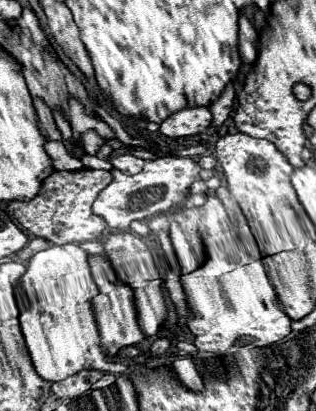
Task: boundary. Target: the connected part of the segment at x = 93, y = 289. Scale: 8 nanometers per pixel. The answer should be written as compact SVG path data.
M51 245L35 253L25 275L19 279L19 323L25 337L29 357L41 379L55 383L79 373L83 369L97 369L103 373L128 373L126 364L109 363L101 353L97 323L93 317L91 299L97 295L97 285L91 277L87 253L77 245Z

